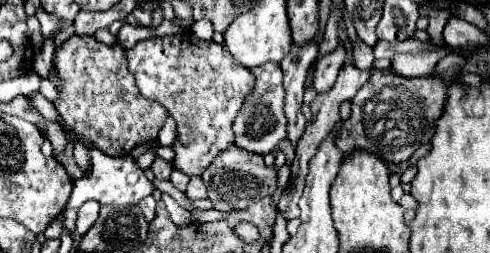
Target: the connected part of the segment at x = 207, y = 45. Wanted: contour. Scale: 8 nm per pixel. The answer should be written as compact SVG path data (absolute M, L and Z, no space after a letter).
M189 29L179 35L165 35L147 41L139 41L133 49L129 49L129 71L133 73L137 87L143 97L159 101L169 115L177 121L177 139L171 145L175 151L173 167L183 171L185 175L203 175L209 163L223 151L223 145L233 145L233 119L237 117L245 97L251 93L255 85L255 77L249 69L241 67L225 45L197 39Z

